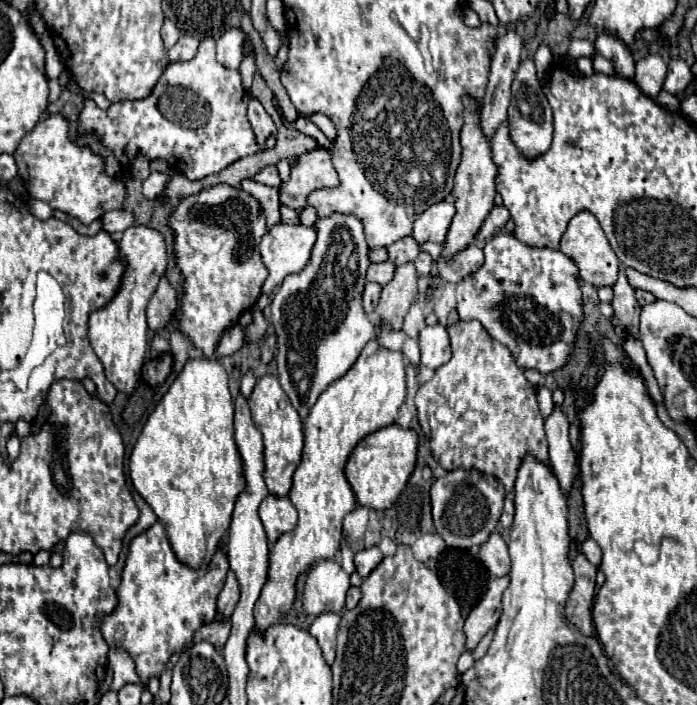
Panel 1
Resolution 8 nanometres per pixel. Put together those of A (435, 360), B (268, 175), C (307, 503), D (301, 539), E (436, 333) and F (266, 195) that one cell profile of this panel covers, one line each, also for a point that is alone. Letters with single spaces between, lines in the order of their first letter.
A E
B
C D
F

